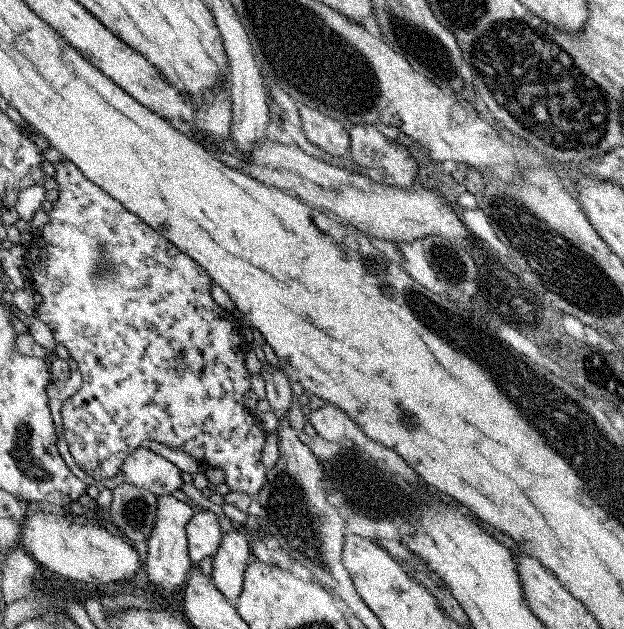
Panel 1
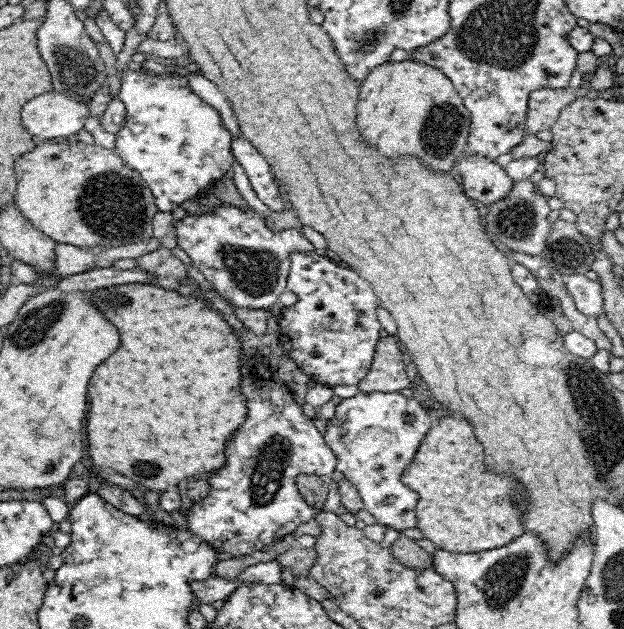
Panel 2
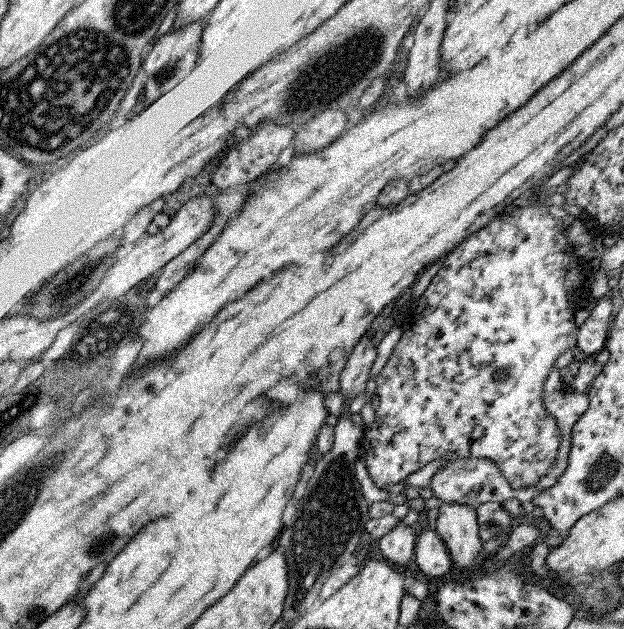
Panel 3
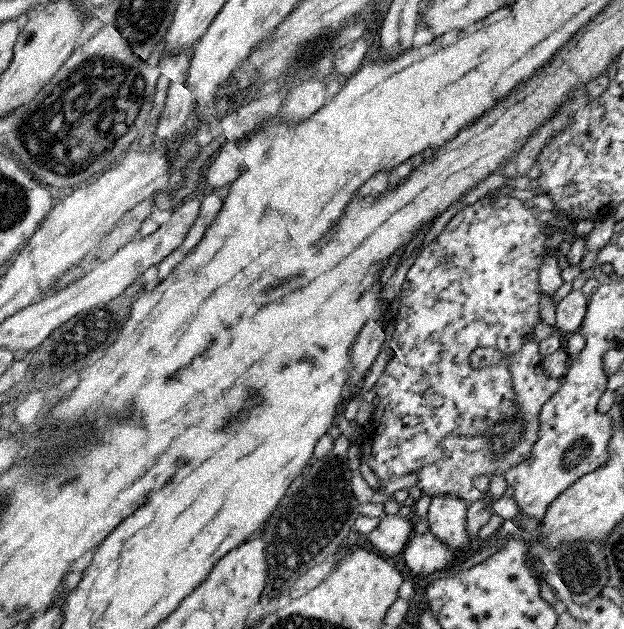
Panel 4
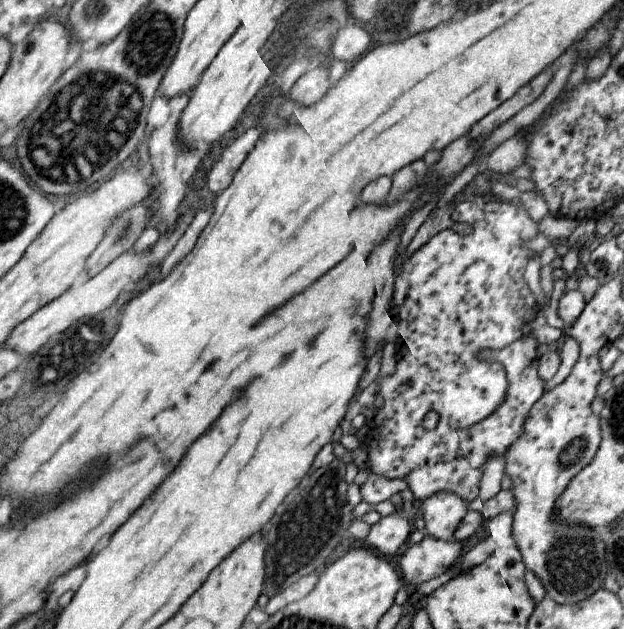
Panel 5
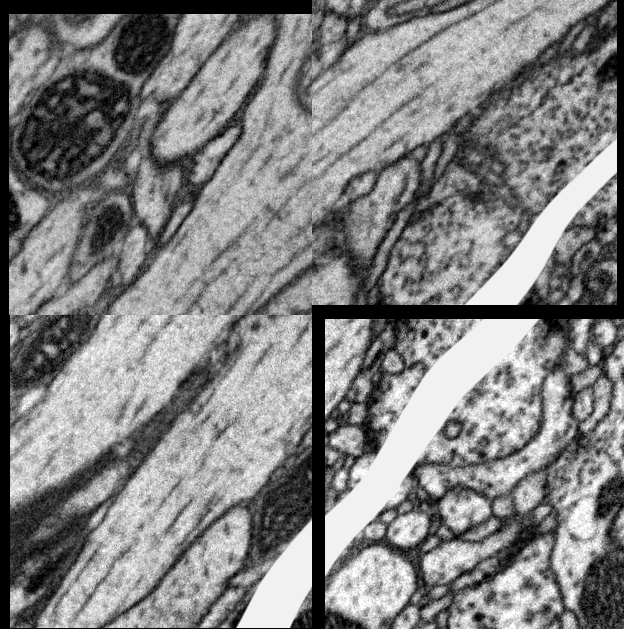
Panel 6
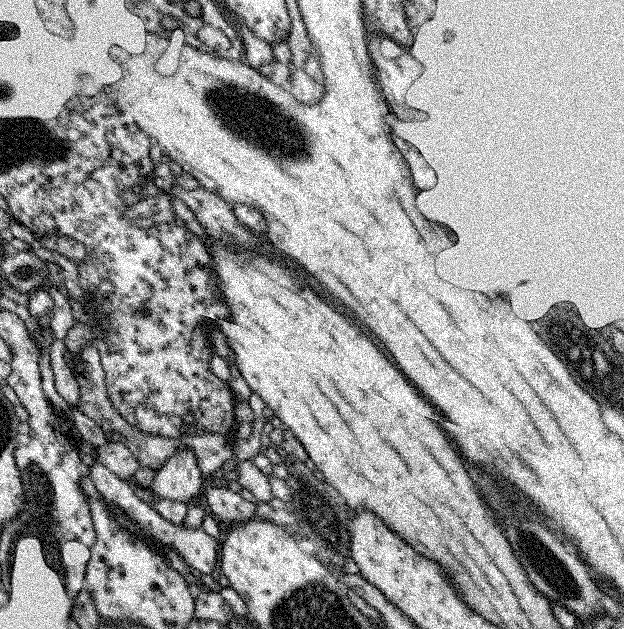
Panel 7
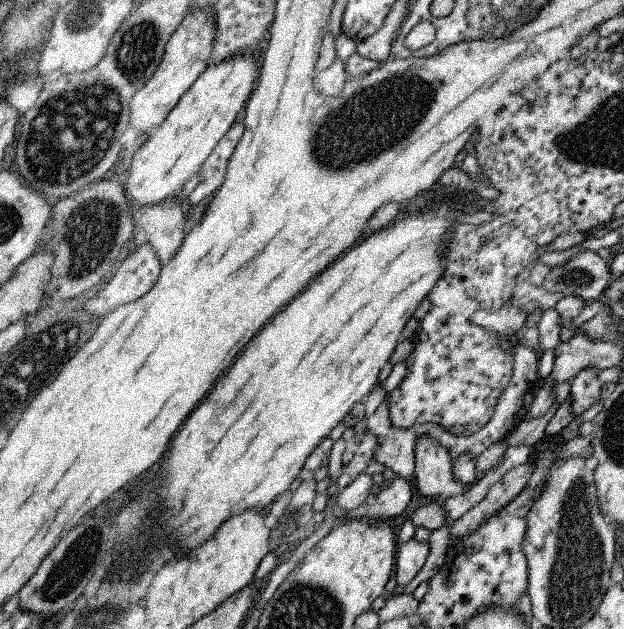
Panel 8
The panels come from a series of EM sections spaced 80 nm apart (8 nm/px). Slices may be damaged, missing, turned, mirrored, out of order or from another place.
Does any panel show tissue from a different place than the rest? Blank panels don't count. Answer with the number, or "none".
2

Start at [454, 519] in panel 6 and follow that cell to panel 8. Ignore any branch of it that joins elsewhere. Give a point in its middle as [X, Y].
[432, 474]

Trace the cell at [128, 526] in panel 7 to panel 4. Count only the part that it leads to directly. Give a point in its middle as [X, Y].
[495, 609]

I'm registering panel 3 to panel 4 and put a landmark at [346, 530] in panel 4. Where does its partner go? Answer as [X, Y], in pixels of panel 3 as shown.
[354, 534]

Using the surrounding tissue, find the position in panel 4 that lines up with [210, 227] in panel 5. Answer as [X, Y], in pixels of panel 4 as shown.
[210, 222]

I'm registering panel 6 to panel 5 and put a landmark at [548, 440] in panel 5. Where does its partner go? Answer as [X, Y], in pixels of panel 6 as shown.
[588, 474]

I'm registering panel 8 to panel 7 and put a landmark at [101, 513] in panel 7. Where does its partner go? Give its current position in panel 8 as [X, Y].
[512, 518]

